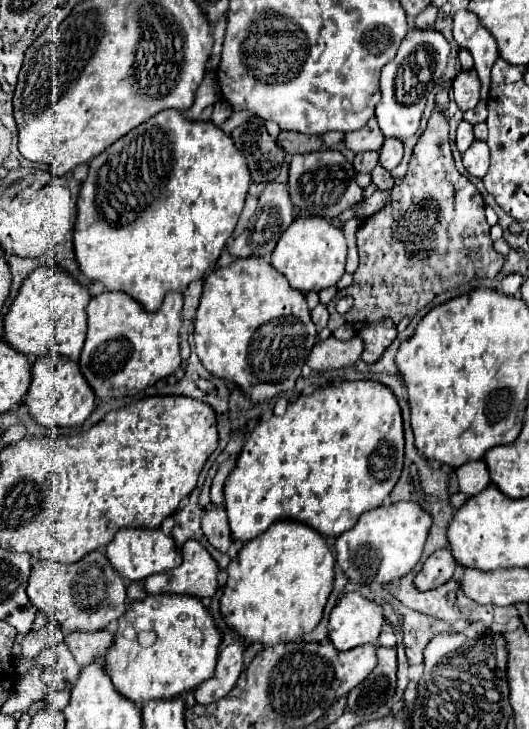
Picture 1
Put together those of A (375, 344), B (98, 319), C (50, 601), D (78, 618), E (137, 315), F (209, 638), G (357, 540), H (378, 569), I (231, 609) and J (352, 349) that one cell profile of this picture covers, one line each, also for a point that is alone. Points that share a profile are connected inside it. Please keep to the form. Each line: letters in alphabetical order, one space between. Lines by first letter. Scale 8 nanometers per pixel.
A
B E
C D
F
G H
I
J

